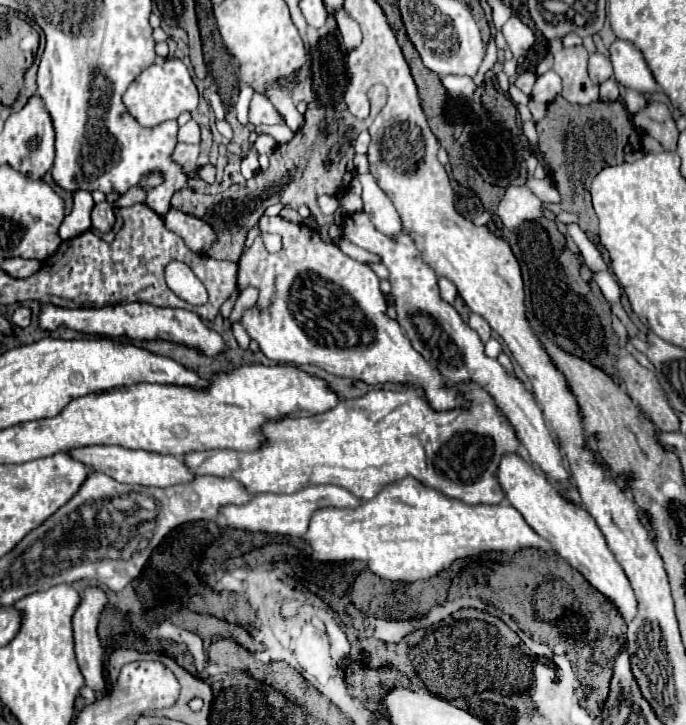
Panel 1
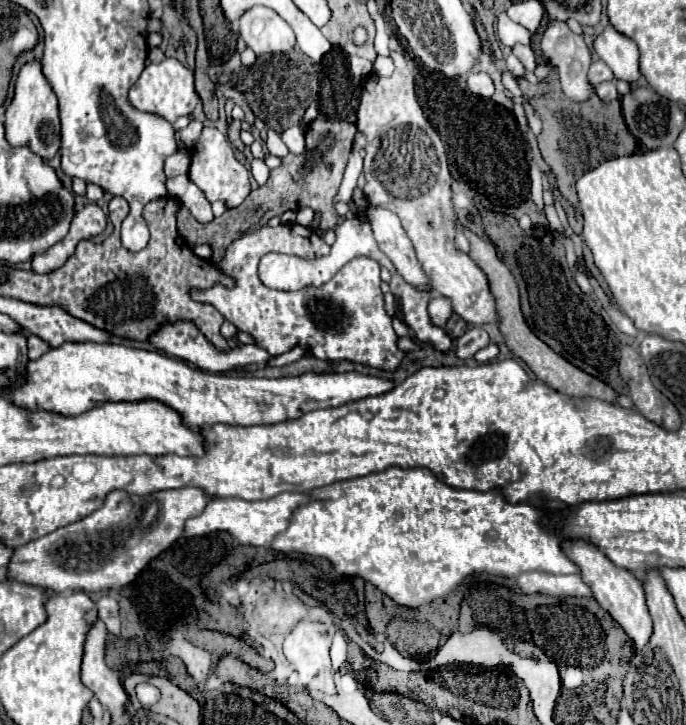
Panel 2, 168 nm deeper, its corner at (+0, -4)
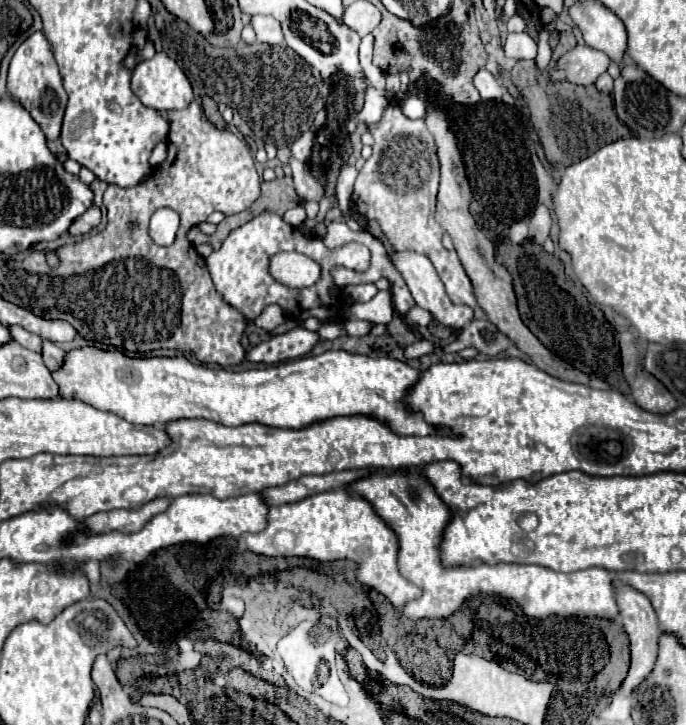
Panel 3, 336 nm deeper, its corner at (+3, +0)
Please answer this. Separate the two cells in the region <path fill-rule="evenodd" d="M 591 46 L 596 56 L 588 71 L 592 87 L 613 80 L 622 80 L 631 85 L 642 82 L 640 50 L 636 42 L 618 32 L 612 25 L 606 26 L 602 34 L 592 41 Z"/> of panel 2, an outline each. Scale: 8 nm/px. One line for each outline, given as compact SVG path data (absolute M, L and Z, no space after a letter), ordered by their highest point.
M606 26L602 34L592 43L594 56L604 61L614 75L614 80L622 80L631 85L642 82L640 72L640 50L636 42L612 27Z
M594 57L588 71L588 80L590 84L592 84L592 87L596 87L598 84L601 84L601 82L613 81L614 75L612 69L610 69L603 60Z

